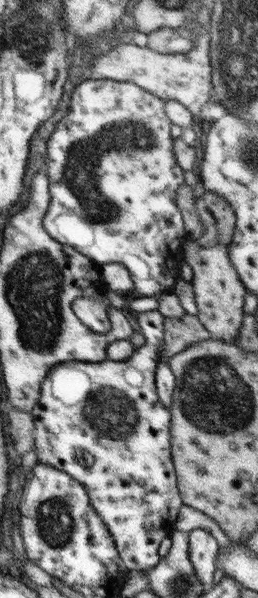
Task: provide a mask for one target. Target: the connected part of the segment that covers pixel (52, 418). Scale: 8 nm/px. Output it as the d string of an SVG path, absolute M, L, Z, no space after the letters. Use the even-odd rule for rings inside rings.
M158 311L137 313L139 333L145 341L126 360L66 361L66 366L54 366L41 384L37 403L29 411L36 428L36 448L33 451L37 462L65 471L84 486L90 506L97 511L113 537L121 563L130 570L149 570L157 564L158 544L172 532L170 526L182 506L180 492L176 490L177 477L172 459L172 433L169 430L172 415L158 402L154 388L154 364L158 346L163 342L164 319ZM136 356L142 360L142 366L138 368L134 366Z

